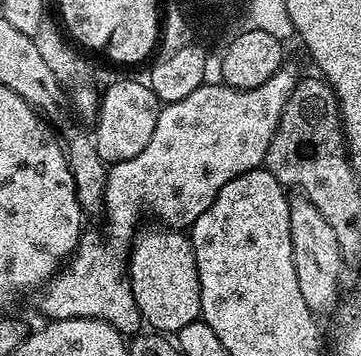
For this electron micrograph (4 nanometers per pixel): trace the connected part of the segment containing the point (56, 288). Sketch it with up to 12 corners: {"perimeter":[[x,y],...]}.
{"perimeter":[[298,71],[164,103],[105,175],[109,246],[82,237],[37,306],[123,336],[149,209],[180,231],[264,163]]}

